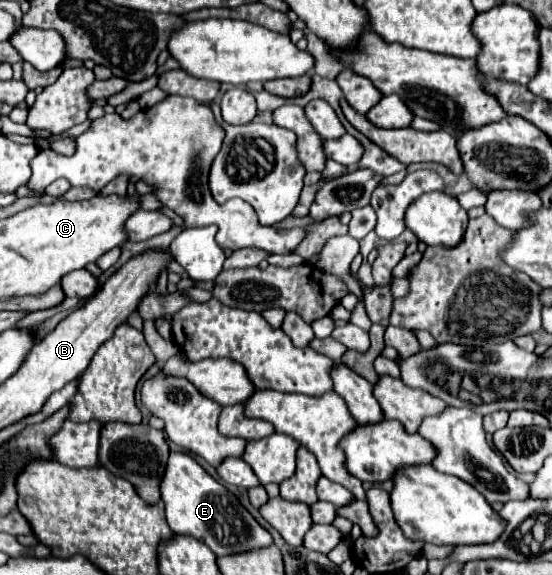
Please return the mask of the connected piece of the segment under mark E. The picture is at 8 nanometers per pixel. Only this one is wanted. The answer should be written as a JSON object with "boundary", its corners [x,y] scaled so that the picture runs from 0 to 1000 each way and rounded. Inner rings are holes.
{"boundary":[[[310,784],[295,833],[292,833],[292,868],[299,875],[299,899],[303,910],[310,917],[313,927],[332,927],[332,930],[350,930],[361,941],[368,941],[393,969],[404,965],[418,965],[418,962],[440,962],[440,958],[455,958],[455,955],[469,955],[473,948],[491,948],[495,937],[491,930],[455,899],[455,892],[433,875],[433,868],[411,854],[411,847],[404,847],[400,840],[393,840],[346,791],[339,788],[321,788]]]}

